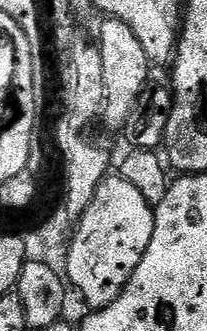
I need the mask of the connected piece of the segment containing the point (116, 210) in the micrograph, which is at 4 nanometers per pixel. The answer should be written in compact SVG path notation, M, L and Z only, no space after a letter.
M108 175L96 187L92 203L70 234L65 274L70 288L87 300L88 310L104 309L121 295L133 271L137 271L149 239L153 239L154 222L153 206L123 176Z

